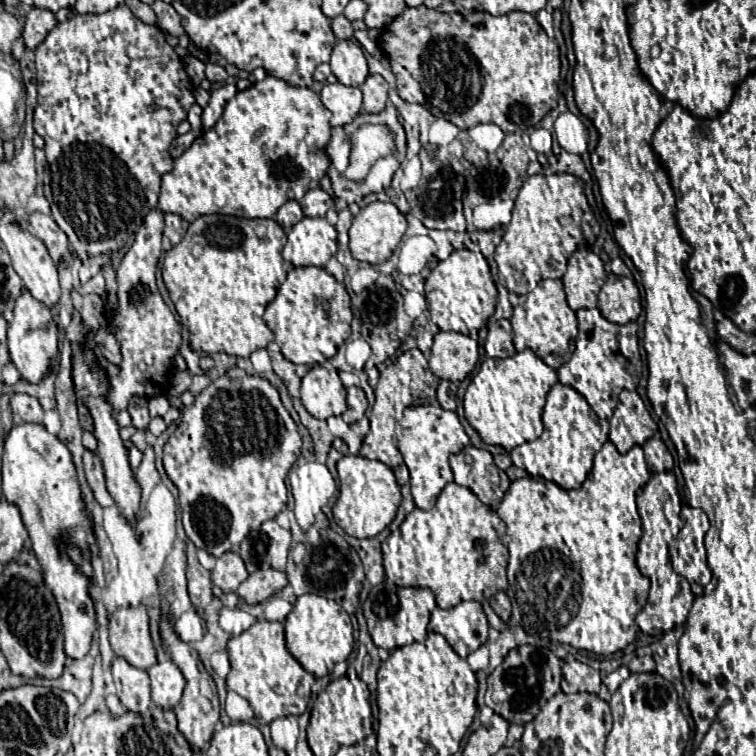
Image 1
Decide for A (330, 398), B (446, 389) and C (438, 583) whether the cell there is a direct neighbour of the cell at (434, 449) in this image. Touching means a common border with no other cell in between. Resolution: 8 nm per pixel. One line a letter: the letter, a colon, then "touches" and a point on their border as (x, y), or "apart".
A: apart
B: touches (444, 408)
C: touches (435, 501)

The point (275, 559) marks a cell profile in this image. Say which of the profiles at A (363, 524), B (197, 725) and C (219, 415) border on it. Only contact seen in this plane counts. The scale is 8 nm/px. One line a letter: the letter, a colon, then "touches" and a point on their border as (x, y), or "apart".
A: apart
B: apart
C: touches (264, 521)

